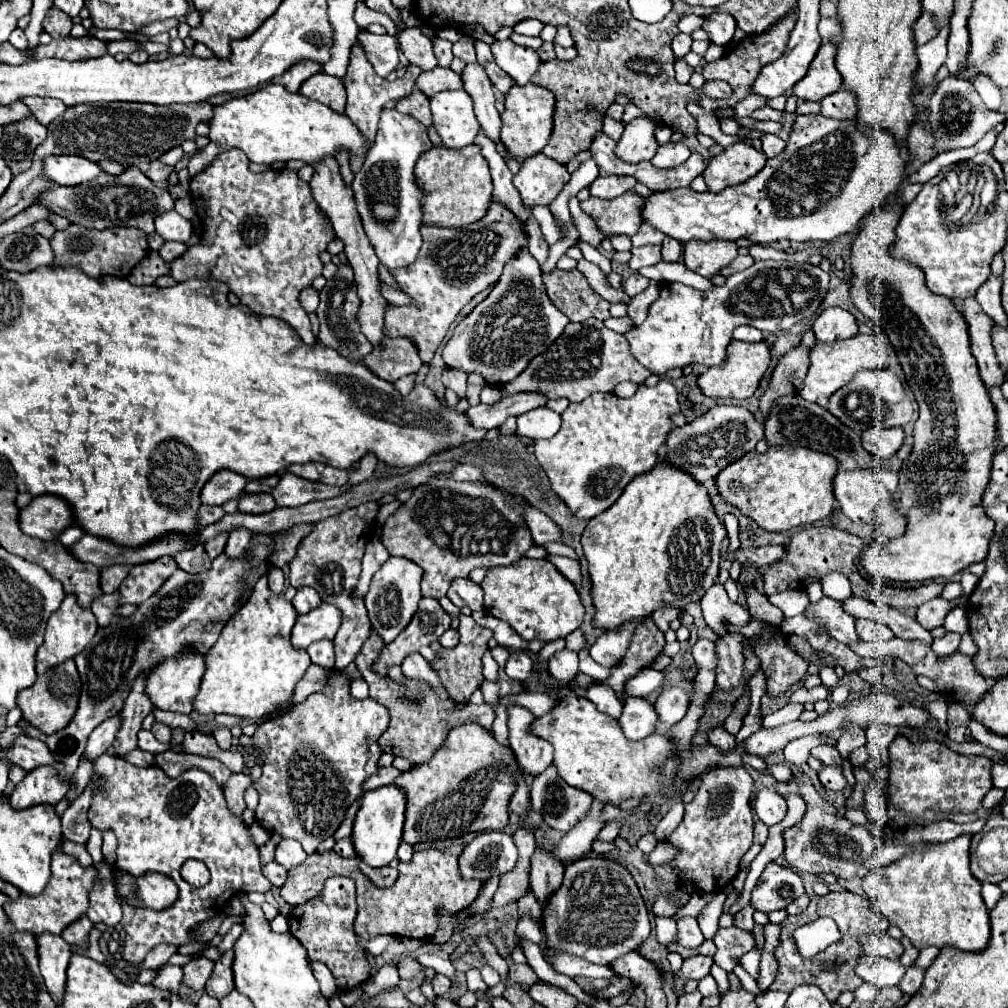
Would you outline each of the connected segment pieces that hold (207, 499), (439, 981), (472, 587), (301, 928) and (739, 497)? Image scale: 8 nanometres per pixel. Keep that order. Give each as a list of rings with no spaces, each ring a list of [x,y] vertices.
[[[220,469],[208,483],[204,485],[204,491],[200,493],[200,501],[204,505],[224,505],[228,499],[238,497],[244,491],[246,477],[240,473],[234,473],[230,469]]]
[[[436,975],[436,979],[432,981],[432,985],[434,985],[434,991],[436,991],[436,995],[438,995],[438,997],[442,997],[442,995],[446,995],[446,993],[450,991],[450,987],[452,987],[452,981],[450,981],[446,975]]]
[[[470,577],[454,579],[450,589],[448,589],[448,599],[456,607],[470,607],[472,611],[482,611],[484,609],[484,591]]]
[[[330,877],[324,885],[324,891],[318,897],[310,899],[300,907],[294,907],[292,915],[288,917],[290,933],[306,947],[312,961],[322,961],[332,971],[340,991],[352,989],[354,985],[366,981],[370,975],[366,953],[356,943],[354,937],[352,929],[354,915],[356,915],[356,891],[352,879]]]
[[[768,447],[766,453],[748,453],[728,465],[716,477],[720,495],[754,519],[766,531],[790,531],[826,519],[836,505],[832,495],[834,473],[840,471],[836,459],[806,447]]]

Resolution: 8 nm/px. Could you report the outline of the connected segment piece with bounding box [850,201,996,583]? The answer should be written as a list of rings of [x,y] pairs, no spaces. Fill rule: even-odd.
[[[896,201],[892,203],[882,203],[880,207],[876,207],[866,219],[864,219],[864,227],[862,231],[856,235],[856,241],[852,243],[852,249],[850,249],[850,257],[852,257],[852,287],[850,287],[850,293],[852,293],[852,301],[854,305],[868,317],[872,319],[876,325],[880,325],[890,343],[896,347],[896,353],[898,353],[898,359],[900,359],[900,365],[904,369],[904,375],[906,375],[906,381],[918,401],[918,407],[920,407],[920,417],[918,421],[914,423],[914,449],[910,453],[910,457],[902,463],[902,469],[898,471],[898,477],[900,477],[900,503],[898,503],[898,509],[900,513],[908,519],[908,527],[906,527],[906,533],[898,539],[892,539],[892,541],[882,541],[882,539],[876,539],[874,543],[870,543],[866,547],[866,551],[862,553],[862,565],[864,569],[874,575],[876,579],[890,579],[890,581],[928,581],[928,579],[952,579],[956,573],[968,569],[970,565],[974,563],[980,563],[986,559],[986,553],[988,553],[988,545],[990,545],[990,539],[992,539],[992,519],[988,519],[988,515],[984,515],[984,509],[980,507],[982,503],[982,493],[988,485],[988,477],[990,477],[990,467],[992,467],[992,455],[994,455],[994,439],[996,439],[996,411],[994,411],[994,405],[990,401],[990,395],[978,375],[978,367],[976,367],[976,359],[970,351],[970,339],[968,339],[968,329],[966,329],[966,321],[962,317],[962,313],[956,309],[956,305],[950,301],[950,299],[944,299],[942,295],[936,295],[932,291],[928,291],[926,283],[924,283],[924,273],[920,271],[920,267],[908,263],[908,261],[898,261],[898,259],[892,259],[890,257],[890,245],[892,241],[896,239],[896,223],[900,219],[900,205]],[[946,455],[948,457],[954,457],[954,455],[962,455],[962,463],[960,465],[954,465],[954,467],[948,467],[946,465]]]

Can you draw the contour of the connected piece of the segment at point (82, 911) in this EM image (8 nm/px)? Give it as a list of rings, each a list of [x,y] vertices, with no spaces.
[[[56,851],[52,855],[52,879],[48,887],[36,897],[22,893],[16,901],[6,903],[4,911],[18,931],[30,931],[34,935],[42,935],[42,933],[60,935],[68,925],[72,925],[74,921],[86,915],[90,903],[88,895],[94,889],[96,879],[98,879],[98,869],[94,865],[82,867],[72,855]]]

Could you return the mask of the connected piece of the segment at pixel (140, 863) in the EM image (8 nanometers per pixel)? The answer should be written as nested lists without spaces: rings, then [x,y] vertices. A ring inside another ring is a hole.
[[[106,753],[100,755],[94,761],[94,765],[96,765],[94,773],[100,773],[104,779],[94,789],[94,799],[92,799],[92,805],[88,811],[88,819],[100,831],[112,829],[116,833],[116,837],[118,837],[116,865],[132,875],[144,875],[146,871],[164,873],[164,875],[172,877],[180,889],[178,901],[166,911],[136,909],[136,907],[128,907],[126,903],[122,903],[122,911],[124,911],[122,929],[126,931],[126,943],[124,943],[124,959],[126,961],[140,965],[144,961],[144,957],[148,955],[148,951],[152,951],[156,945],[162,945],[162,943],[172,943],[176,947],[194,943],[194,929],[202,921],[214,917],[214,915],[220,915],[224,911],[226,903],[236,893],[240,893],[240,891],[268,893],[272,889],[272,883],[268,883],[268,879],[262,875],[262,867],[258,861],[258,849],[254,847],[248,829],[242,825],[240,819],[236,819],[228,811],[222,791],[218,791],[216,781],[206,771],[190,769],[190,771],[182,773],[180,777],[172,779],[160,767],[142,769],[142,767],[136,767],[128,761],[122,761],[116,755],[112,757]],[[188,859],[200,859],[210,869],[212,881],[206,887],[194,889],[180,877],[180,867]]]

